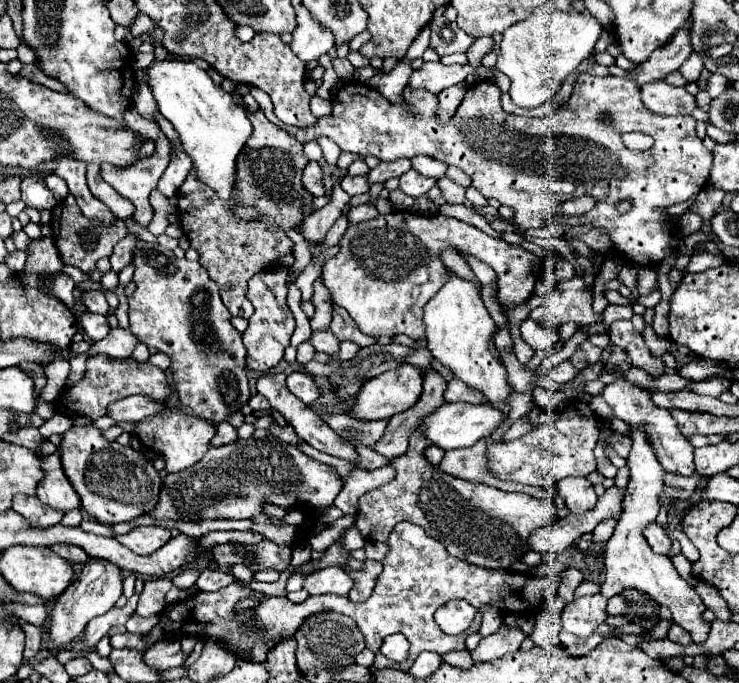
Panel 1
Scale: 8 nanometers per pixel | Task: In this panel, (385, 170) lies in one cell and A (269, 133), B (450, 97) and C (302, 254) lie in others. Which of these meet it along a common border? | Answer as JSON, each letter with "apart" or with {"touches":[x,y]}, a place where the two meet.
{"A":"apart","B":"apart","C":"apart"}

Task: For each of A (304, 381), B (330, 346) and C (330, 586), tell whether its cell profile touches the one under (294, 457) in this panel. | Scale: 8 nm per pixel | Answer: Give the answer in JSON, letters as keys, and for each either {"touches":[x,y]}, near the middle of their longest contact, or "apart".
{"A":"apart","B":"apart","C":"apart"}

